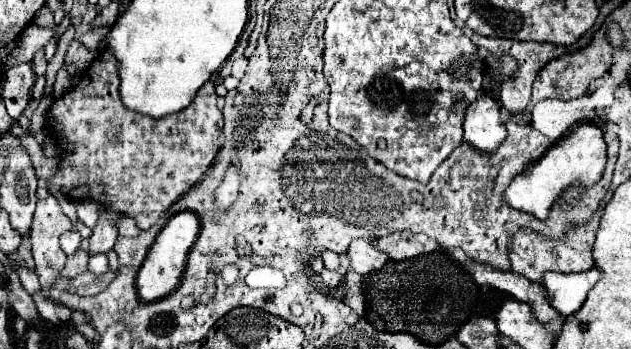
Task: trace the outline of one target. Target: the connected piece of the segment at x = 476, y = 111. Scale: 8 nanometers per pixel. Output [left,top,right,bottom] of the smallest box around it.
[463,95,507,151]

